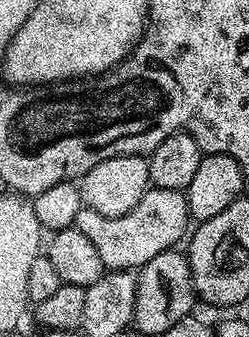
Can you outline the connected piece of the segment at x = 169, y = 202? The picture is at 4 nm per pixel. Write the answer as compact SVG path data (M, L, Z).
M151 187L121 217L104 217L93 209L82 206L76 215L73 226L80 231L91 244L97 248L104 268L107 271L135 271L144 267L157 253L165 253L176 246L179 238L189 231L189 216L187 213L187 196L182 191L173 189L157 189Z

